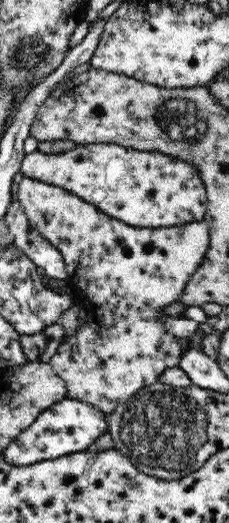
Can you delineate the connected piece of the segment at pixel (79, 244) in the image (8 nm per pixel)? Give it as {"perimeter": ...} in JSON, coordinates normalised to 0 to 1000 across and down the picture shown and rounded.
{"perimeter":[[[105,338],[87,346],[74,373],[83,388],[114,407],[114,413],[131,419],[131,424],[205,461],[218,461],[236,468],[236,474],[249,474],[271,484],[288,503],[288,537],[306,549],[306,564],[314,562],[323,572],[332,568],[332,579],[371,585],[376,593],[376,612],[341,623],[332,642],[297,646],[266,662],[253,662],[240,673],[223,675],[210,694],[231,704],[231,709],[279,728],[297,759],[332,767],[402,772],[445,790],[480,792],[515,778],[515,772],[550,769],[607,742],[681,734],[690,723],[707,719],[707,713],[725,706],[777,702],[777,692],[786,692],[790,677],[803,669],[795,662],[786,662],[786,654],[777,654],[782,648],[721,627],[716,614],[699,614],[699,608],[721,604],[712,598],[716,589],[773,576],[786,577],[795,562],[808,558],[808,549],[825,543],[830,532],[843,528],[847,520],[865,516],[873,505],[882,505],[913,474],[908,430],[882,421],[734,436],[594,436],[528,421],[507,421],[472,413],[459,405],[445,405],[406,390],[384,390],[323,369],[297,367],[231,352],[201,352],[175,344],[148,344],[122,338]]]}

